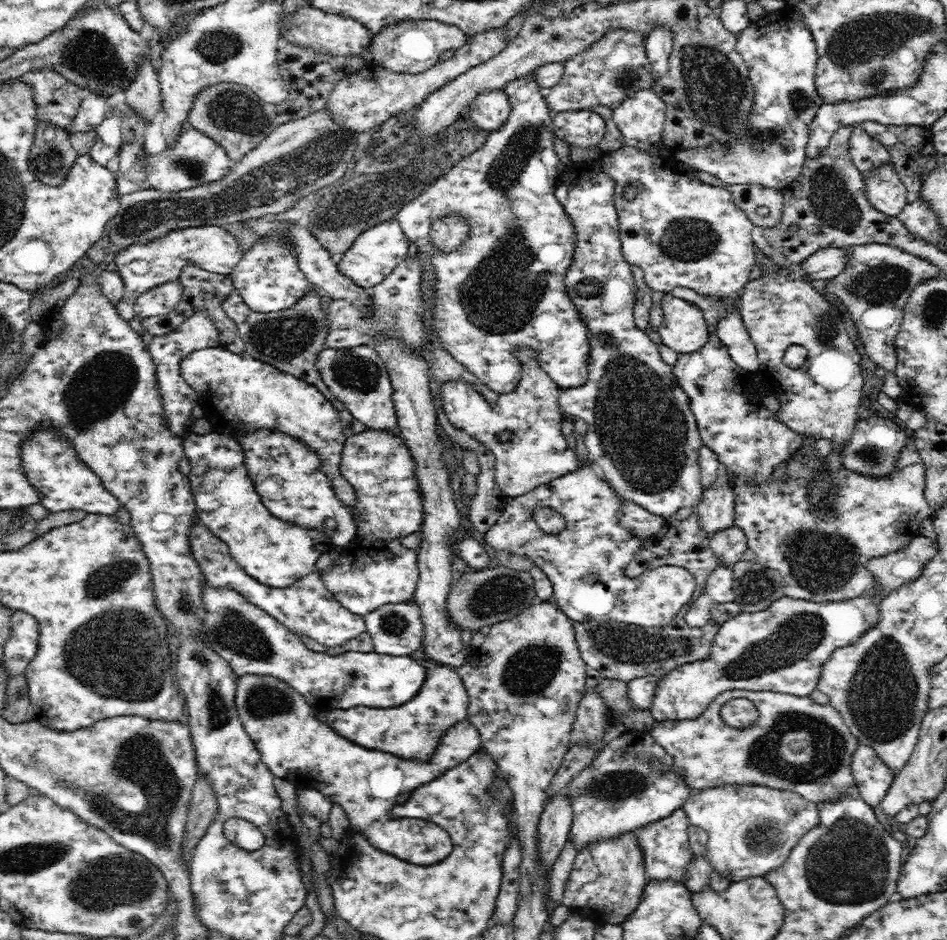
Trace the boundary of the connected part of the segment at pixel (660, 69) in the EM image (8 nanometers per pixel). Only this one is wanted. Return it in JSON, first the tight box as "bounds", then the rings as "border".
{"bounds":[644,26,672,80],"border":[[[665,26],[650,30],[644,38],[648,60],[652,65],[653,80],[664,78],[668,74],[668,60],[672,52],[672,31]]]}

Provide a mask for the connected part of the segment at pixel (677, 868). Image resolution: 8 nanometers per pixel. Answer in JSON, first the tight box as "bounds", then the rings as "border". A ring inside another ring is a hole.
{"bounds":[636,808,694,883],"border":[[[677,808],[675,812],[672,812],[671,816],[665,817],[656,823],[648,824],[636,831],[636,842],[640,843],[640,847],[644,851],[644,866],[648,880],[672,879],[680,883],[684,882],[685,872],[694,858],[694,854],[688,843],[688,832],[686,831],[688,826],[690,826],[688,815],[684,813],[683,808]]]}

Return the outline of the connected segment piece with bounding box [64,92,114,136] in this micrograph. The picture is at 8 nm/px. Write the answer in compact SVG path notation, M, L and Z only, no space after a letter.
M87 92L82 99L80 108L70 124L70 128L64 128L66 134L76 132L86 132L94 129L98 124L110 116L110 112L114 109L108 105L107 96L96 94L94 92Z

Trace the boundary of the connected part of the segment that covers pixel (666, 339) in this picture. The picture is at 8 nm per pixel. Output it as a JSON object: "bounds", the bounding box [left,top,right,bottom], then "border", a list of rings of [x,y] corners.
{"bounds":[657,293,708,354],"border":[[[672,293],[661,299],[663,321],[657,335],[662,345],[680,354],[694,352],[708,343],[708,325],[696,304],[682,300]]]}

